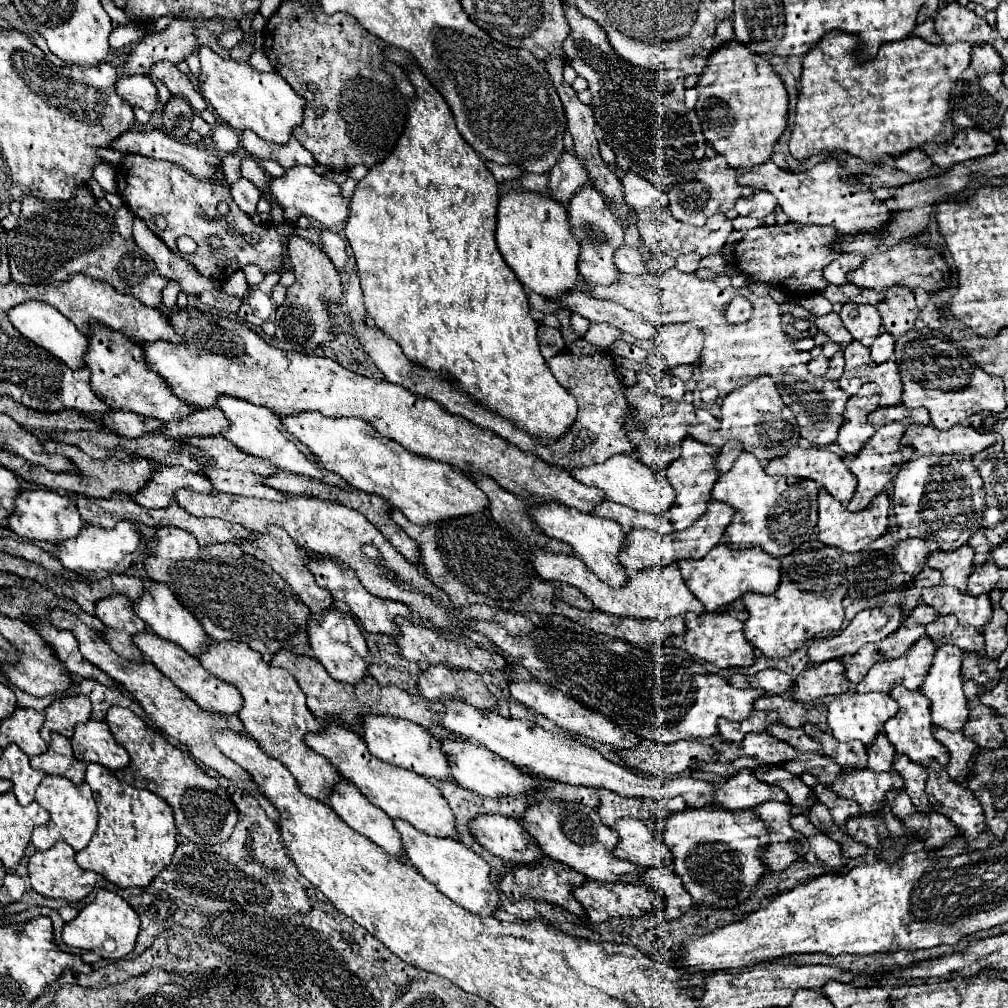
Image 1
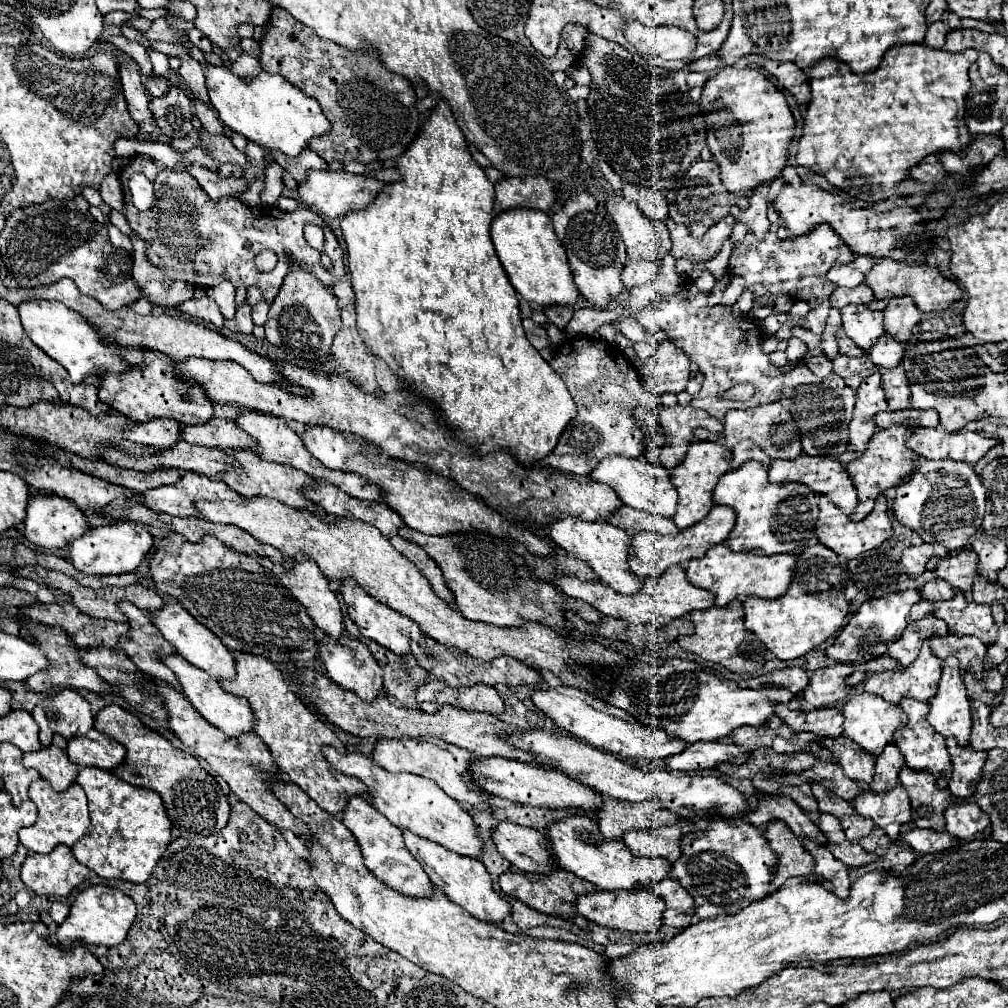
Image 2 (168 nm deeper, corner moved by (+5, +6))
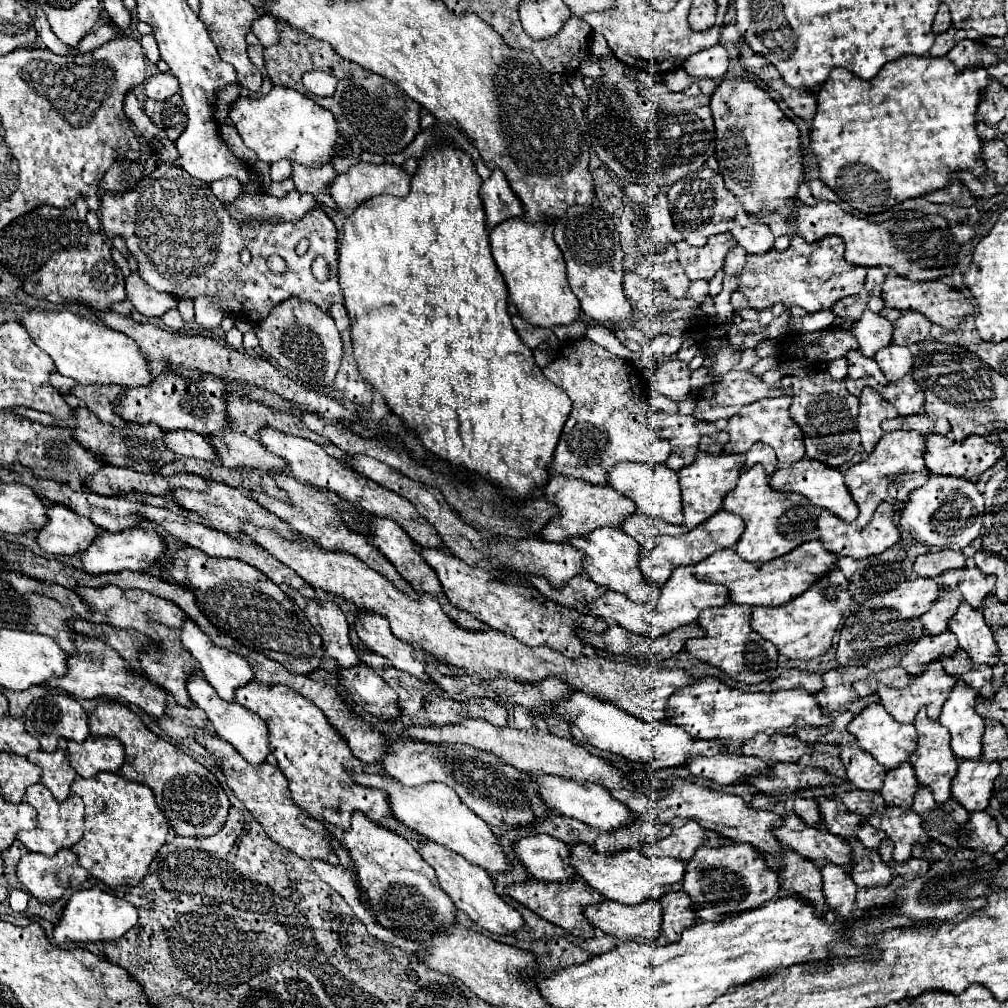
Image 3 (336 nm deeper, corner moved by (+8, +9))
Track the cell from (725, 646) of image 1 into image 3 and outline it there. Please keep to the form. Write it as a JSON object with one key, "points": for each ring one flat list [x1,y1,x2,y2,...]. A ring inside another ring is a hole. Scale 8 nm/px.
{"points":[[731,603,731,607,725,605,725,607,703,611,699,615,699,625,707,631,707,637,689,639,685,649,693,657,697,657,697,659,701,659,713,667,719,667,729,677,733,677,745,685,769,681,777,669,779,651,773,643,765,641,759,633,755,633,751,629,751,625,749,625,751,613,753,613,751,607,743,607,743,605,735,605,735,603]]}

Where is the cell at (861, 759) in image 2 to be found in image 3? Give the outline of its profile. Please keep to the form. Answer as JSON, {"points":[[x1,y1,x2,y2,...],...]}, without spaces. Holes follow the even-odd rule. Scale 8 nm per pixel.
{"points":[[857,743,841,745,841,759,847,769,847,779,861,791,881,791,885,769,875,763,871,755,867,755]]}

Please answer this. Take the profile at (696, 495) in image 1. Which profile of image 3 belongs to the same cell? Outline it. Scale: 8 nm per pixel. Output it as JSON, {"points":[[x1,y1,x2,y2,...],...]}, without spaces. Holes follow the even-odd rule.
{"points":[[699,453,693,465,683,467,679,471,679,485,681,485,681,493,683,493,683,515,685,515,683,529,685,531,695,529,697,525,707,521,721,509,725,495,735,489,743,467,745,467,743,455,717,455,715,457,715,455]]}

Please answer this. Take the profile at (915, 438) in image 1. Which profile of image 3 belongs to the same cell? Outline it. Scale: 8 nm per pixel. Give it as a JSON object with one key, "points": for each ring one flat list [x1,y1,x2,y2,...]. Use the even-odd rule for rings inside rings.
{"points":[[929,435,923,457,927,469,935,475,973,479,993,467,1003,457,1003,449,979,435,971,435,961,443,943,435]]}

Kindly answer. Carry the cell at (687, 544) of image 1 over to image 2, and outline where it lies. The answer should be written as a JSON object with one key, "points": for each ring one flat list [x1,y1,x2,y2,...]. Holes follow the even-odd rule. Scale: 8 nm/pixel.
{"points":[[714,504,712,510,700,522,680,530,676,536,662,536,656,532,636,532,636,536,630,540,630,546,628,546,630,570,636,576,646,578,646,576,658,576,666,572,666,568,680,564,684,560,702,558,710,546,724,542,732,528,734,528,734,510,730,510,730,506]]}

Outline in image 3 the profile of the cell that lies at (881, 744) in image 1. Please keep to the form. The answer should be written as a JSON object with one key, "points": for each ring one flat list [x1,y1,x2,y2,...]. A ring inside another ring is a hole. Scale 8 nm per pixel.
{"points":[[903,763,903,767,897,767,895,771,887,771,881,795,889,807,903,807,903,811,909,811,917,789,919,789,919,781,915,777,911,763]]}

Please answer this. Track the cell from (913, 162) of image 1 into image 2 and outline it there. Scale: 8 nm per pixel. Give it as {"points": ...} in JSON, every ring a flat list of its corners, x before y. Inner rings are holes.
{"points":[[934,154,926,156,920,164,916,164,912,170,910,170,910,176,914,180,920,180,920,182,942,182,946,178,946,170,940,166,940,162,936,160]]}

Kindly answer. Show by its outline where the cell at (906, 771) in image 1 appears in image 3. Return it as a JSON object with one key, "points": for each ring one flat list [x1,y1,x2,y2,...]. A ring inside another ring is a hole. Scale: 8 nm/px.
{"points":[[919,787,919,791,915,793,913,811,921,815,923,829,927,831,927,835,931,835,933,841,951,849,959,847,959,837,963,835,963,827,969,819,969,811,965,811,961,803,951,799,945,805,937,805,931,789]]}

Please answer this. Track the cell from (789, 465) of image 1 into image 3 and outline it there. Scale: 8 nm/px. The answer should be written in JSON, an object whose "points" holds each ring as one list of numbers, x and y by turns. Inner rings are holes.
{"points":[[807,457,787,465,787,467,779,467,775,471,775,475,771,475,771,487,775,491,793,491,793,493,799,493,803,497,807,497,815,507,821,507,821,509,827,509,831,511,833,515,837,515,839,519,847,521,847,523,853,523,859,515,857,507,855,507,855,501,851,499,845,483,843,483,843,475,839,469,833,469,833,467,823,467,823,463,815,463]]}

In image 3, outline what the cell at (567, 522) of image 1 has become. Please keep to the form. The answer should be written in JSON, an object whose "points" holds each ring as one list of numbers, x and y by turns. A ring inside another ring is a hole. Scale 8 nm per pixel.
{"points":[[599,527,587,537,579,537,571,541,573,547,585,553,587,559,587,575,597,583,611,591,623,593,635,603,649,603,655,597,655,591,659,591,657,585,647,581,639,569,639,543,629,537,623,529,611,529,611,527]]}

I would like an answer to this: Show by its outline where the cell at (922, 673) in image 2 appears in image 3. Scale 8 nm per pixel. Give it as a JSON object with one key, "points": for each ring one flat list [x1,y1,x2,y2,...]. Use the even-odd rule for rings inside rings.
{"points":[[939,661,929,663,929,669,915,677,905,689,879,687,877,695,887,713,899,723,913,723,921,707,929,711,929,719,937,721,941,707,949,697,949,691,955,687,955,679,943,671]]}

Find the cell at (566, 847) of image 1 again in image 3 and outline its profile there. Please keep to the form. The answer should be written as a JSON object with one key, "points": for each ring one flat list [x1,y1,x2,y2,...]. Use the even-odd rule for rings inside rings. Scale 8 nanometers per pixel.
{"points":[[575,845,571,847,571,865,575,867,577,875,583,877,589,887,599,891,611,901,619,901,623,905,637,905,647,899,661,899,669,891,681,889,685,863,671,857,647,857,635,849,621,851,619,855,611,855,611,859,603,859,603,855,595,855,591,847]]}

